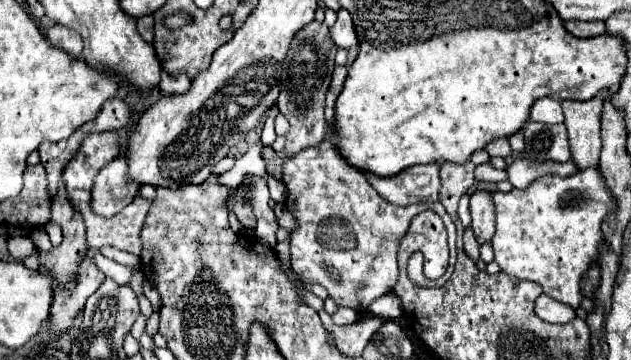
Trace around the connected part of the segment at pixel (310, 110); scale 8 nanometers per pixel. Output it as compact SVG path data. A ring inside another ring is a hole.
M312 20L310 24L306 24L302 30L294 34L294 40L284 58L284 70L280 80L282 92L278 96L278 108L282 116L290 122L290 132L286 134L286 146L280 152L262 150L268 176L282 180L284 162L288 158L294 158L304 148L320 144L330 132L330 126L324 118L324 98L332 80L334 56L336 56L336 44L330 40L330 32L324 22Z

